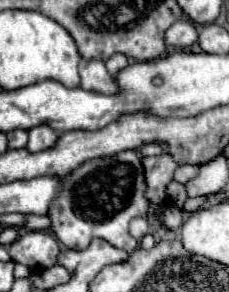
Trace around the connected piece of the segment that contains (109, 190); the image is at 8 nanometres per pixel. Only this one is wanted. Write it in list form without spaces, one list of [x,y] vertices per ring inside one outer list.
[[[127,149],[111,157],[89,159],[65,177],[61,177],[61,197],[49,209],[51,233],[69,249],[85,249],[93,237],[101,237],[111,245],[133,253],[137,241],[129,235],[129,221],[135,217],[159,217],[165,203],[151,203],[145,197],[145,173],[137,151]]]

